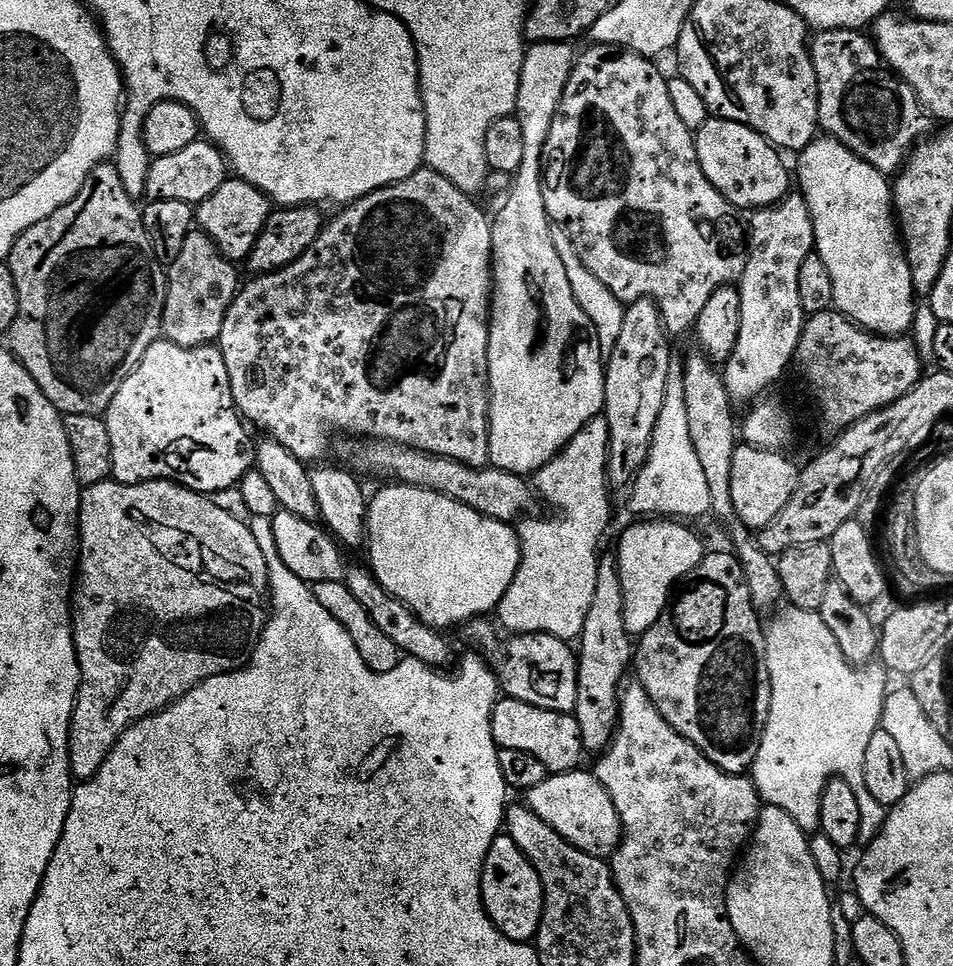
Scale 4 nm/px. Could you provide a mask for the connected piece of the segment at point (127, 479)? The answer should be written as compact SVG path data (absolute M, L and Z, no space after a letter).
M163 338L155 340L140 365L124 379L122 386L118 386L118 394L114 394L102 419L110 432L112 479L117 484L170 480L191 492L211 494L237 487L240 479L253 471L254 444L248 441L249 429L236 411L226 362L219 347L212 344L183 348Z

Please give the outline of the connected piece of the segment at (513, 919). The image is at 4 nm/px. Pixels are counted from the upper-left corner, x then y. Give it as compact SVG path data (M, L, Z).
M506 834L496 836L486 854L480 879L480 897L486 914L503 936L517 942L535 941L544 909L542 882L538 878L538 870L534 870L526 854L522 854L522 850L518 850Z

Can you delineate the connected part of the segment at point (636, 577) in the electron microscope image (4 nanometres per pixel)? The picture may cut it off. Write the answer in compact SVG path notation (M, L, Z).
M672 518L648 520L645 524L632 524L620 536L620 553L614 556L624 591L624 621L629 636L643 636L664 613L674 589L689 576L706 555L706 547L687 528L687 523Z

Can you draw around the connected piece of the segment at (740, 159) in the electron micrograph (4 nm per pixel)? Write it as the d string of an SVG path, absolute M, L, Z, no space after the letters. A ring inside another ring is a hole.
M710 118L702 127L695 129L694 139L698 162L706 178L737 210L768 208L789 195L790 168L784 165L785 157L752 128L738 122Z

